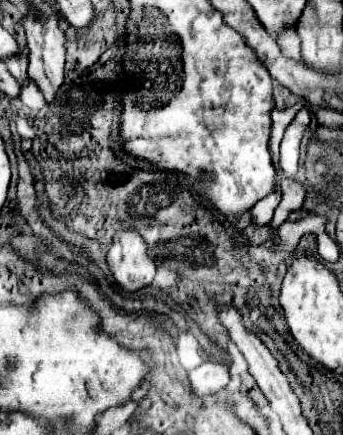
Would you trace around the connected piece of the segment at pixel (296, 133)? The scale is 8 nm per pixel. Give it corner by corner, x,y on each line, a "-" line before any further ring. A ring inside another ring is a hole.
309,106
305,110
301,110
295,120
289,124
285,138
281,142
281,170
287,178
294,178
297,174
297,162
299,162
299,144
301,138
311,122
311,116
315,112
321,110
323,106

